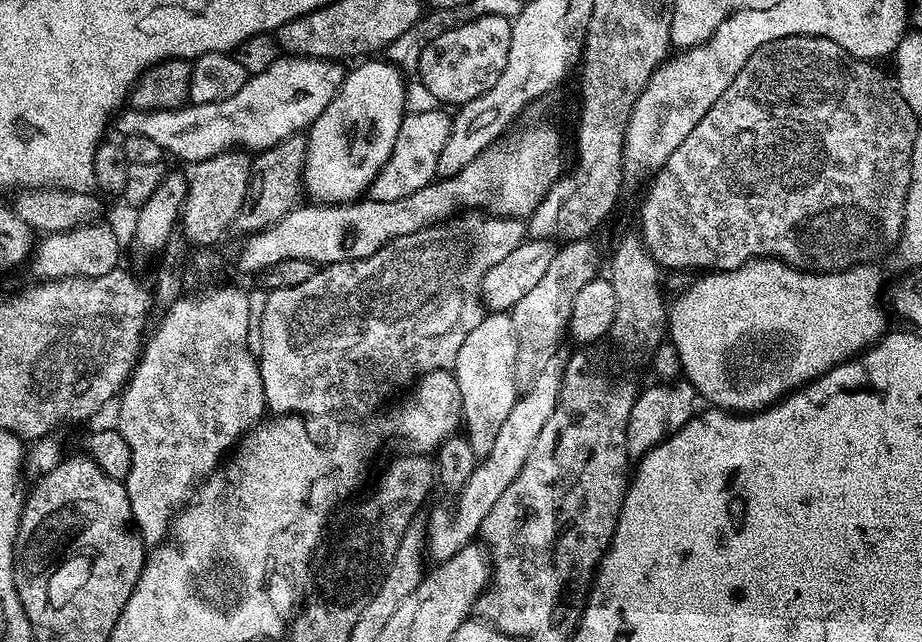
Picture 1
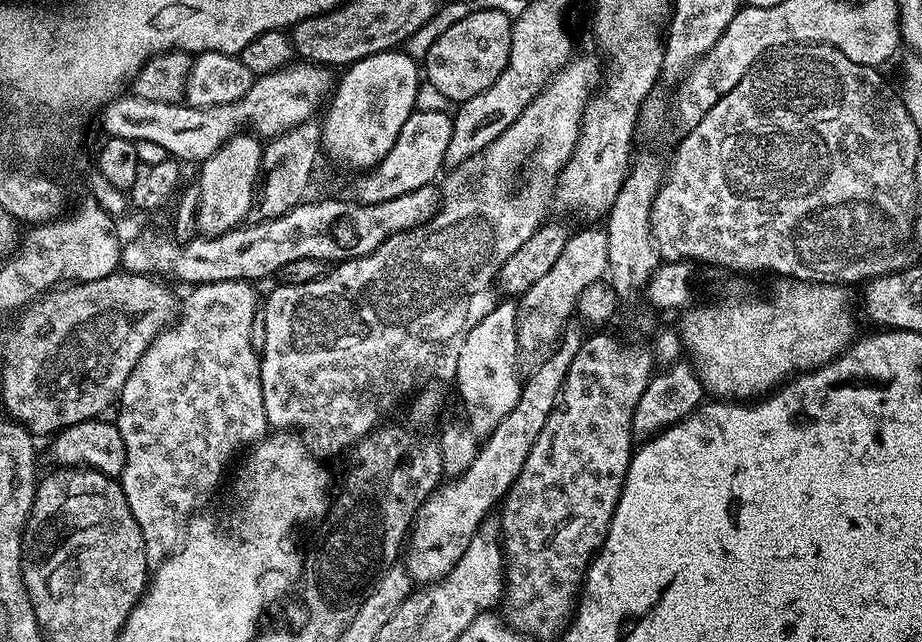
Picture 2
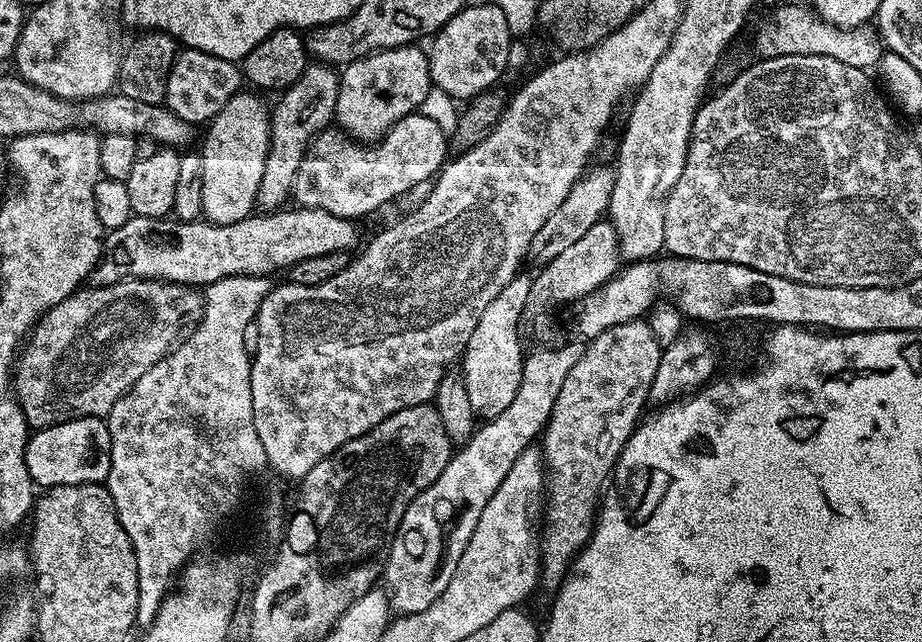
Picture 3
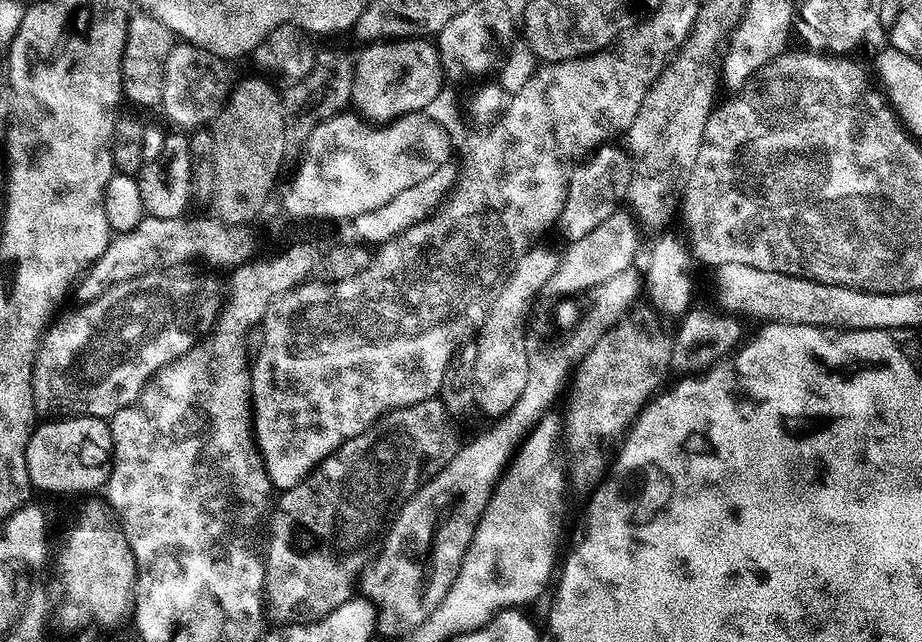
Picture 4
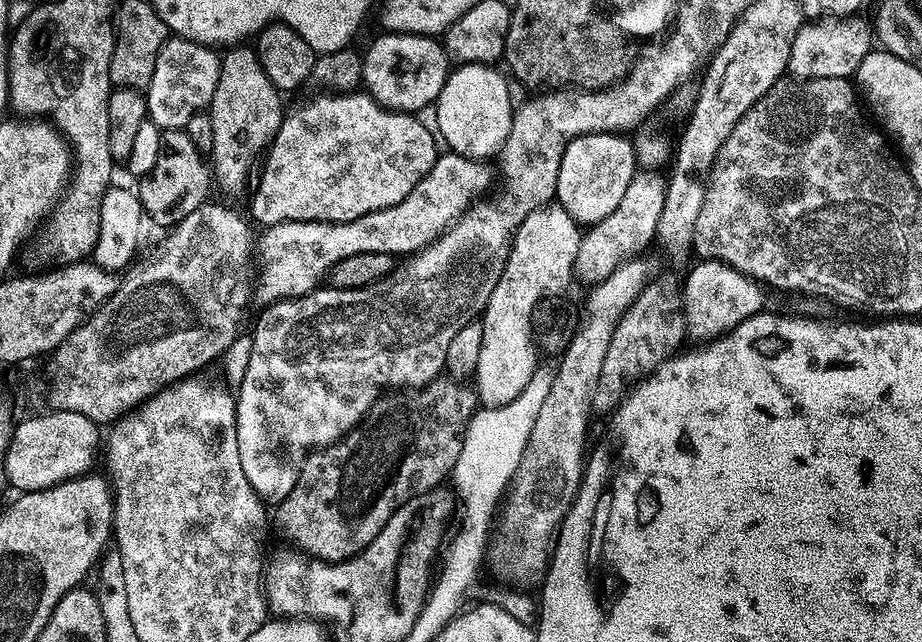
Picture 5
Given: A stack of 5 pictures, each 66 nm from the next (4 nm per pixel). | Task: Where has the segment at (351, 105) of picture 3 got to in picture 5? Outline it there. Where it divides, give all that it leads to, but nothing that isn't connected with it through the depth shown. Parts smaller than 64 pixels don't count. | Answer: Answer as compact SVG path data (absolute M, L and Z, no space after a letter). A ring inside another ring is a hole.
M401 32L380 34L362 56L363 87L383 108L393 112L419 113L419 108L435 105L439 92L450 75L450 61L444 45L430 36L415 36Z

